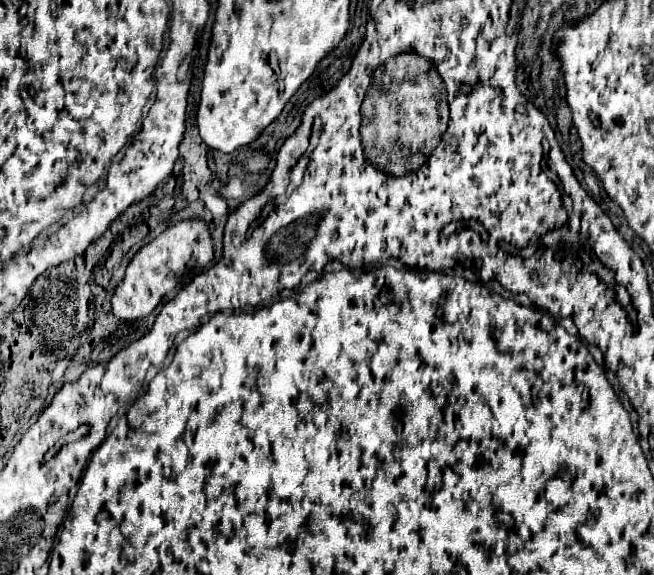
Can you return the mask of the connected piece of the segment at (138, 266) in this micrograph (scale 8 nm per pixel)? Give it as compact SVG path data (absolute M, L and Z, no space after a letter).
M183 220L167 228L153 242L143 246L135 258L129 262L121 284L115 288L111 298L113 316L121 322L133 322L147 318L161 298L173 290L179 282L179 276L185 276L195 266L203 268L213 258L213 244L207 232L205 222L201 220Z

